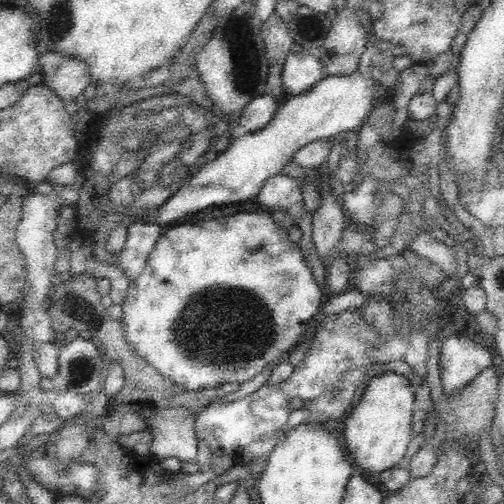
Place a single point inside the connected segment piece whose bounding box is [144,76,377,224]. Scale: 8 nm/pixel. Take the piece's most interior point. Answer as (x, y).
(338, 103)

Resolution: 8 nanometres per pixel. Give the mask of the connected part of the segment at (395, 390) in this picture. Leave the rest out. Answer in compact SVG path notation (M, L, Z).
M386 372L386 376L378 376L378 380L369 380L370 388L362 392L362 400L348 414L344 426L346 448L354 460L355 468L364 475L389 473L389 468L396 466L406 456L414 418L414 388L410 388L410 380L406 376L394 376L394 372Z

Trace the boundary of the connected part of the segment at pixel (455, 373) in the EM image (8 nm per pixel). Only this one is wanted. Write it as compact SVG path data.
M452 336L442 344L439 366L444 397L454 397L470 380L492 366L492 356L482 344L466 336Z

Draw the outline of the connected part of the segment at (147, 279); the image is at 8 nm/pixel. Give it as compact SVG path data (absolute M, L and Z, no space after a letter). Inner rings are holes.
M268 210L238 212L234 215L216 216L208 218L196 224L180 224L176 228L166 230L157 240L155 248L149 255L146 269L140 272L140 276L130 280L128 292L122 302L121 323L124 327L126 341L130 347L138 352L138 355L146 359L146 362L155 368L162 376L165 376L176 388L184 391L200 391L201 389L213 389L226 384L226 382L243 383L252 380L268 363L276 364L276 360L289 354L298 341L304 336L307 323L320 315L320 286L314 281L312 271L306 266L306 260L298 244L290 240L288 230L276 223ZM226 284L230 288L244 288L248 294L226 294Z

